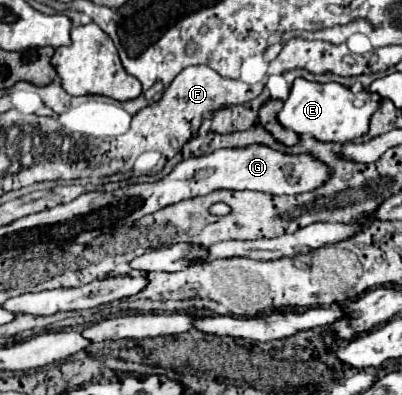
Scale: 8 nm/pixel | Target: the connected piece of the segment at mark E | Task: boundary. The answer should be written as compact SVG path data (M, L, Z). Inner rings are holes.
M296 79L292 83L290 95L284 101L282 111L278 113L278 121L284 129L290 129L298 135L314 135L318 141L346 143L368 133L370 115L378 109L380 97L370 91L360 91L360 103L356 101L356 93L342 87L340 83L310 83L304 79Z

